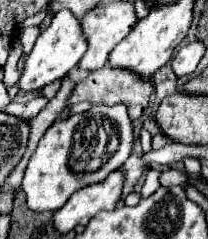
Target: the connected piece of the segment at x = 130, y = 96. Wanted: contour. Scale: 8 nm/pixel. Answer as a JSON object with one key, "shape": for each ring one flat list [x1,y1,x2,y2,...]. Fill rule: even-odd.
{"shape":[[103,66,103,68,95,70,95,72,91,72,87,78,83,78,83,80,73,88,73,92,71,92,69,100,67,100,67,108,65,108,65,112,67,112,73,104,83,102,83,100,89,100,91,104,105,104,105,106,125,104,127,110,129,110,131,120,137,120,137,118,143,116,151,92,153,92,153,84,151,84,151,80,143,80,143,78,139,78,139,76,133,74,133,72,125,72,125,70,119,70,119,68]]}

